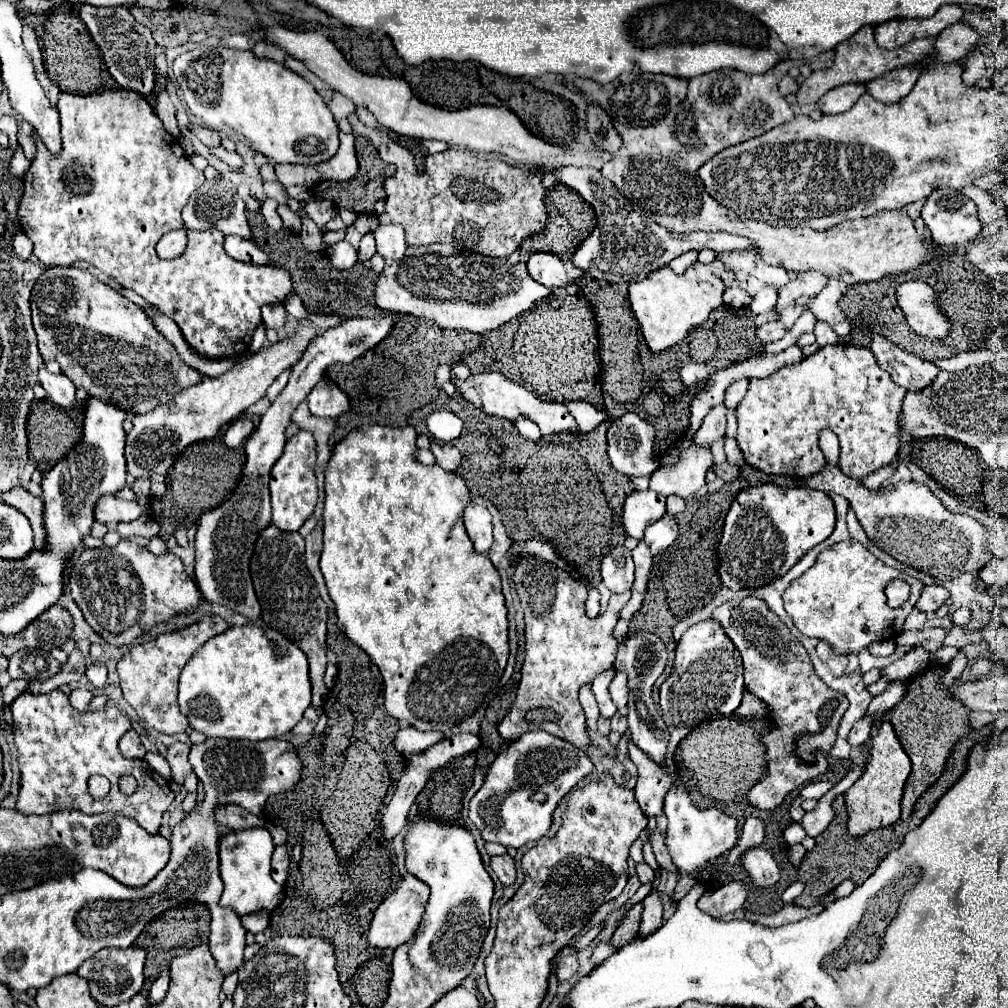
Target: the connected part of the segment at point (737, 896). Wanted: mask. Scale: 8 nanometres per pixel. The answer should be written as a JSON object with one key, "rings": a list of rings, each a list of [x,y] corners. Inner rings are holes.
{"rings":[[[732,881],[724,887],[706,891],[698,899],[698,907],[714,917],[724,917],[736,909],[740,909],[746,901],[746,883],[744,881]]]}

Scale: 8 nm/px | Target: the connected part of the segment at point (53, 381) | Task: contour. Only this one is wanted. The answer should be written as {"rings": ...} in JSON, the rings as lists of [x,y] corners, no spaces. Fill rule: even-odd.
{"rings":[[[40,367],[40,383],[52,403],[64,409],[72,409],[76,405],[76,387],[64,373],[52,375],[50,371],[46,371],[46,367]]]}

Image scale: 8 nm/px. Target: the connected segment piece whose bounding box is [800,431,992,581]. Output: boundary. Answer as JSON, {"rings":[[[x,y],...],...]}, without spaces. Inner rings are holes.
{"rings":[[[822,431],[820,447],[828,459],[828,465],[812,477],[800,481],[808,489],[840,493],[852,505],[860,525],[864,527],[870,541],[874,541],[882,551],[898,559],[900,563],[914,567],[940,581],[952,581],[958,575],[984,567],[992,555],[988,551],[988,529],[968,515],[956,515],[944,509],[938,497],[922,483],[896,483],[892,487],[868,489],[860,481],[850,479],[838,467],[838,437],[832,431]]]}

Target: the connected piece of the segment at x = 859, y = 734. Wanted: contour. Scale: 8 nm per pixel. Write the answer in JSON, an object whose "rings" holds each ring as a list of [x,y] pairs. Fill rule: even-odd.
{"rings":[[[864,717],[862,721],[858,721],[858,723],[852,727],[850,735],[848,735],[848,743],[850,743],[852,747],[862,745],[862,743],[864,743],[864,741],[870,737],[870,727],[872,727],[870,717]]]}

